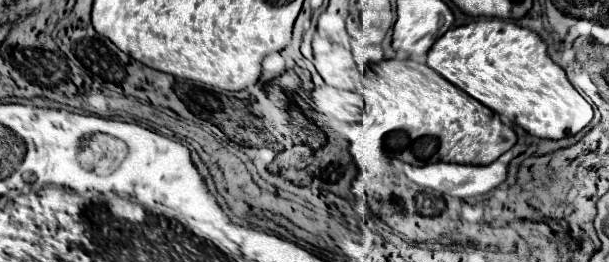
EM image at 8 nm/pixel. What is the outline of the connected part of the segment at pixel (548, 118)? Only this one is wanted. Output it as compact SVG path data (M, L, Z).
M481 19L449 29L429 49L427 65L467 95L539 139L577 135L593 119L591 105L547 55L545 43L529 29L501 19Z

